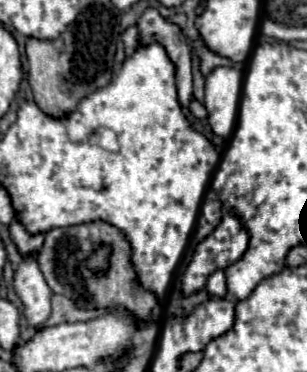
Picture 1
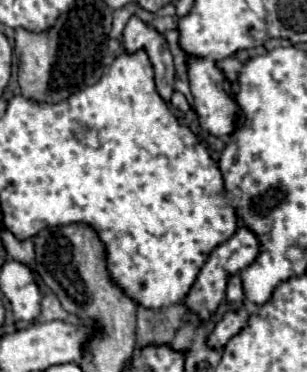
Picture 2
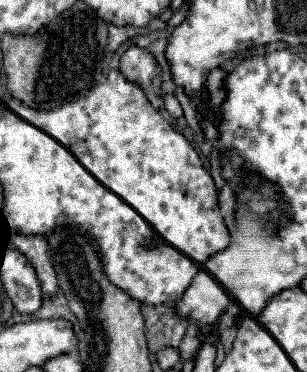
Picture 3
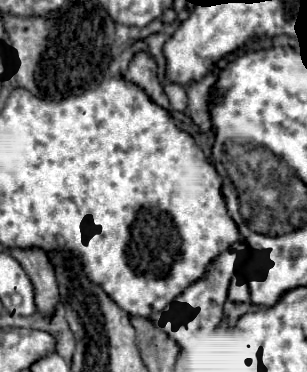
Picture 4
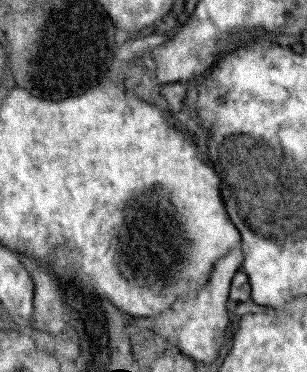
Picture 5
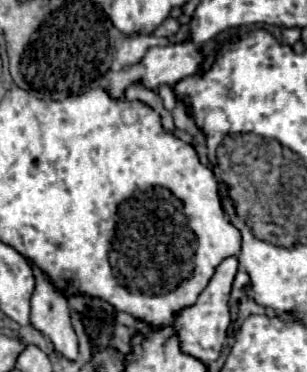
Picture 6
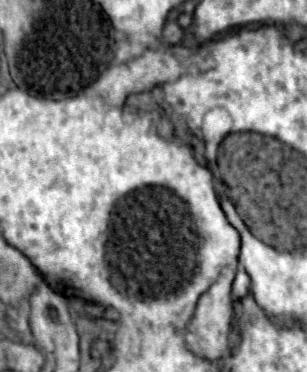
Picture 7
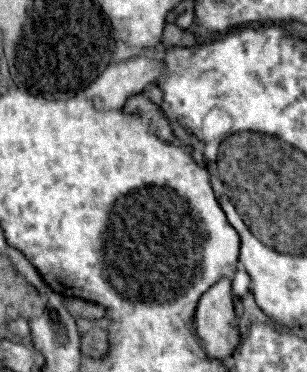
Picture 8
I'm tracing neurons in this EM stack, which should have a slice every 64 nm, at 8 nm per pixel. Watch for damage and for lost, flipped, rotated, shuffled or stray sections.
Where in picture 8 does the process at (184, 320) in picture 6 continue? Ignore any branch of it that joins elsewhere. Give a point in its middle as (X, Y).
(217, 327)

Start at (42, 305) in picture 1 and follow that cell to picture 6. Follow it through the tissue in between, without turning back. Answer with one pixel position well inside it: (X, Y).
(10, 277)

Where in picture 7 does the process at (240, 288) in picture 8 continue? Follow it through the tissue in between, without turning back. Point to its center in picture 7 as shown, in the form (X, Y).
(242, 284)

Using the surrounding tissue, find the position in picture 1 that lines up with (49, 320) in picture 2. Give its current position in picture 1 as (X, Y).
(57, 323)

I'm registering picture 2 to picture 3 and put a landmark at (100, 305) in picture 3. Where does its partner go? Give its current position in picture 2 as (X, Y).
(94, 312)

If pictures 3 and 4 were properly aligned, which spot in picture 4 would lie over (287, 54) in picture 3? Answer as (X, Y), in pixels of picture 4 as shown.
(291, 49)

